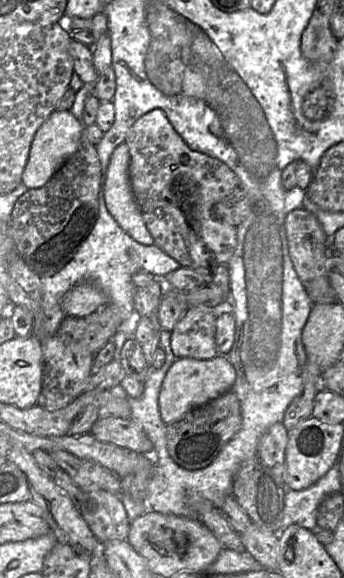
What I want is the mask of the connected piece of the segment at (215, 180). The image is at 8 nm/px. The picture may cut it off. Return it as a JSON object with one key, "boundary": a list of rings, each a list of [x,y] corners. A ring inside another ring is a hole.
{"boundary":[[[153,109],[138,118],[128,130],[124,142],[128,145],[130,153],[129,177],[131,188],[135,200],[141,210],[145,224],[154,239],[154,244],[156,244],[166,254],[179,262],[181,267],[190,268],[199,272],[203,276],[206,284],[213,284],[221,288],[221,290],[225,293],[227,299],[230,290],[228,264],[237,245],[237,232],[236,227],[224,221],[215,219],[211,214],[211,209],[214,204],[216,204],[223,197],[231,193],[235,188],[240,186],[237,175],[222,161],[208,156],[204,153],[192,150],[175,131],[175,129],[167,119],[166,114],[161,109]]]}

